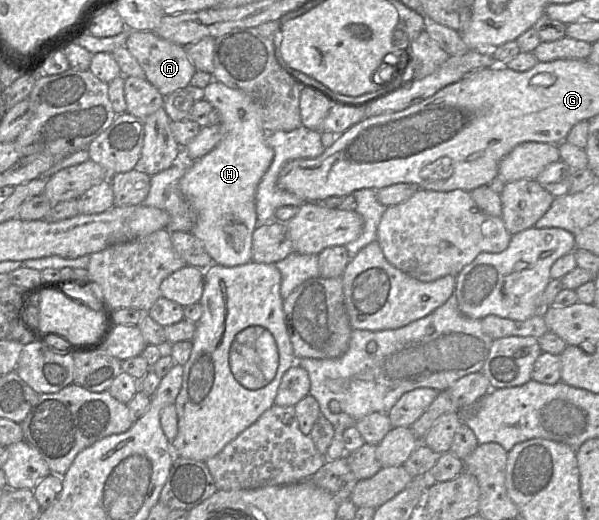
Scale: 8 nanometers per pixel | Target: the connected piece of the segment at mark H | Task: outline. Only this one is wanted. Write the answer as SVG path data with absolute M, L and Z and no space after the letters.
M212 80L204 88L204 100L219 112L222 139L209 153L189 162L180 180L180 190L196 212L191 233L203 242L213 264L234 267L252 261L252 235L257 227L256 190L274 151L267 144L262 107L250 95Z

